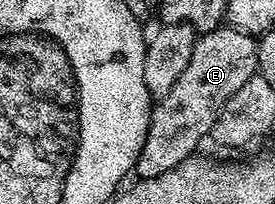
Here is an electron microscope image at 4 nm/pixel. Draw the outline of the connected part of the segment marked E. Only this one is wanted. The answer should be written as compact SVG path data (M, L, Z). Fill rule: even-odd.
M220 25L196 38L189 65L185 65L181 77L177 77L173 89L152 106L145 145L141 145L141 153L135 162L134 174L139 179L169 173L169 169L200 150L199 142L210 136L225 101L229 101L229 97L233 97L249 77L256 75L256 42L256 36L230 25Z

